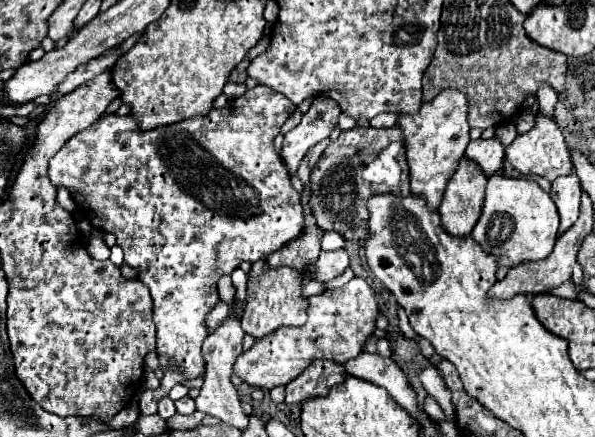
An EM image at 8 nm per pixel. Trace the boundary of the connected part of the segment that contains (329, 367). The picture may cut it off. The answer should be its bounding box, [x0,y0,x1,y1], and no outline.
[286,361,348,405]

